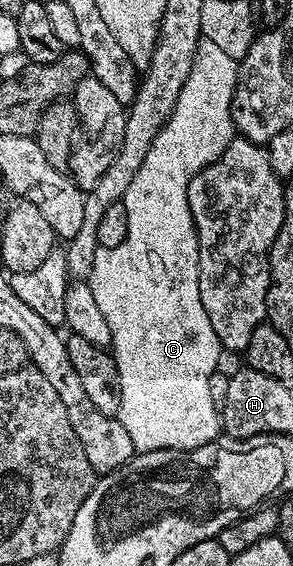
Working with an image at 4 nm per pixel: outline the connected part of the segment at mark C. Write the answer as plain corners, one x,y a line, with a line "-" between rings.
200,39
195,57
193,58
193,68
189,70
189,76
185,78
185,86
181,86
181,94
177,94
177,102
165,122
165,126
153,138
153,146
149,146
149,154
145,154
145,162
141,162
141,170
133,174
133,182
129,182
129,190
125,190
121,203
125,206
125,214
129,214
129,230
125,242
121,246
112,248
99,248
93,258
93,266
89,283
93,290
93,298
97,298
97,306
101,309
101,314
105,314
105,322
109,322
109,334
111,335
110,353
115,358
117,374
121,382
121,406
119,407
118,420
121,426
129,433
129,438
133,438
133,446
136,452
148,452
149,450
193,450
197,446
205,446
210,440
217,440
221,435
221,412
213,402
209,394
209,378
220,367
219,352
221,345
214,333
209,314
205,312
201,304
201,286
199,285
199,235
195,232
193,218
189,210
189,198
187,197
187,187
192,176
208,168
214,160
218,160
229,146
231,140
236,139
237,133
231,117
231,103
233,102
234,90
239,83
240,61
206,39

